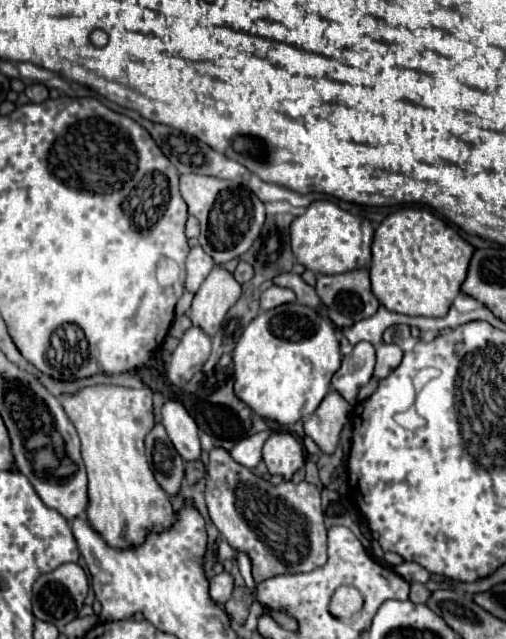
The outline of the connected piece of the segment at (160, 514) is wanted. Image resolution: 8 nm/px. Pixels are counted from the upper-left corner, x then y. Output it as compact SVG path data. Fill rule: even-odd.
M91 386L81 390L79 394L61 396L61 404L81 438L81 454L89 476L89 506L87 506L89 526L95 532L99 532L109 546L117 550L137 548L147 540L149 534L153 532L161 534L165 530L171 530L177 514L171 506L169 496L161 490L161 486L153 478L153 472L145 458L145 436L155 426L153 392L121 386Z

